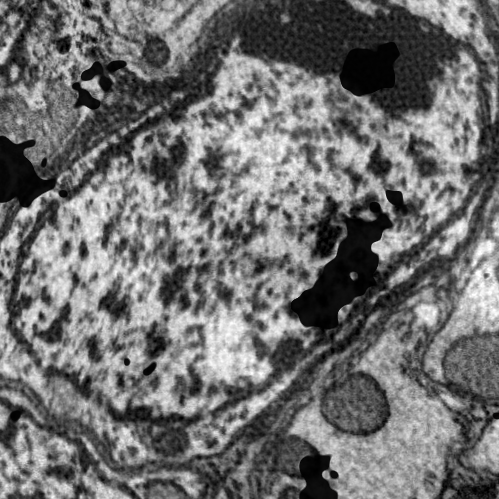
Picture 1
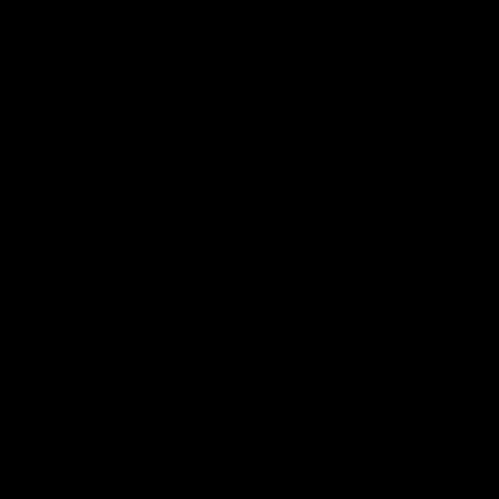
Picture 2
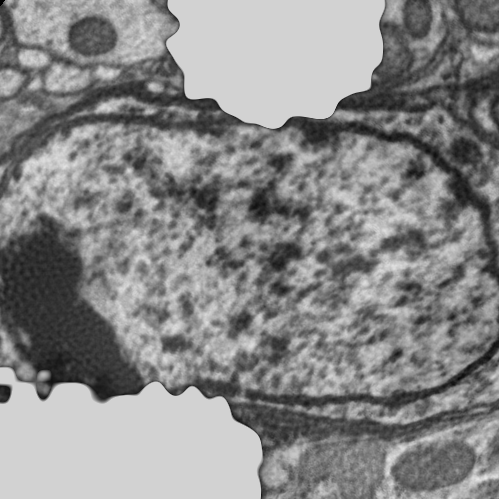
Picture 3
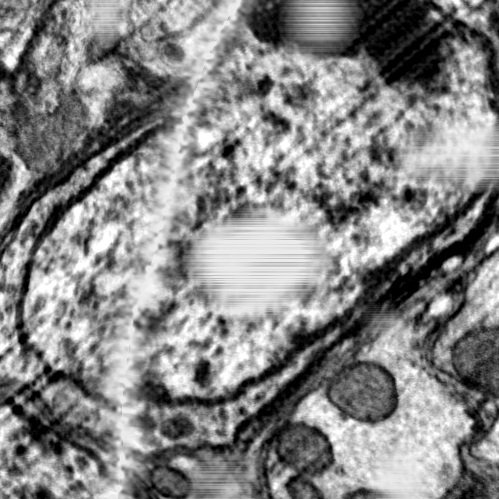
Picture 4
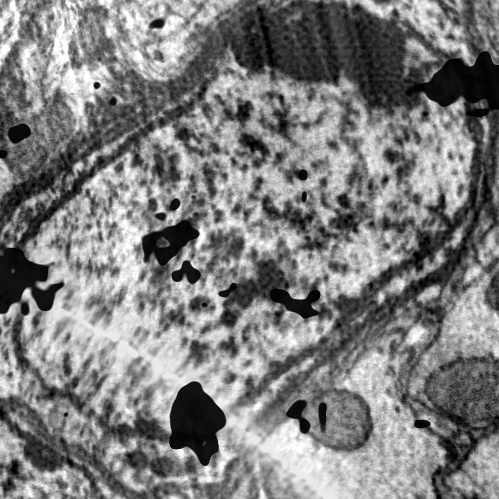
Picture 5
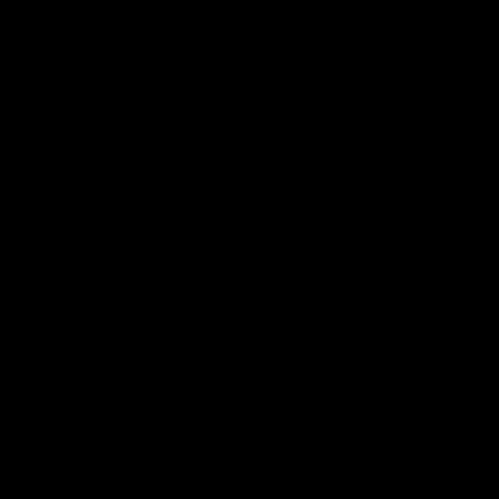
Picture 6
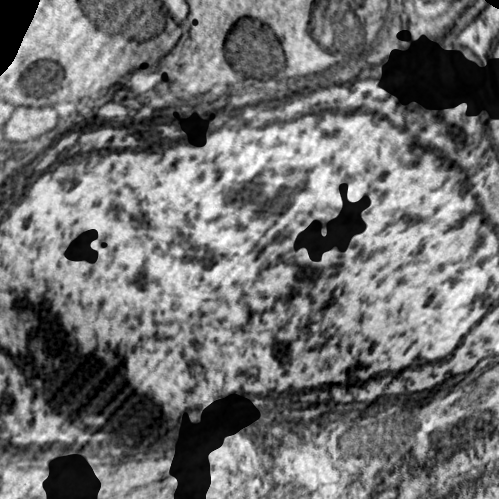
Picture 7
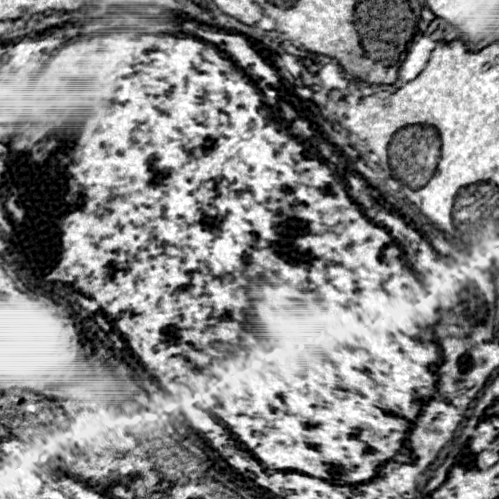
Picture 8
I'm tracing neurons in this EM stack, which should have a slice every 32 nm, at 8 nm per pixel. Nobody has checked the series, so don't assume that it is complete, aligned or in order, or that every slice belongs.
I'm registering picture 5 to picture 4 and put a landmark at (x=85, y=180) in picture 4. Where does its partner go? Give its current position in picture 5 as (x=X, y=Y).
(x=69, y=183)

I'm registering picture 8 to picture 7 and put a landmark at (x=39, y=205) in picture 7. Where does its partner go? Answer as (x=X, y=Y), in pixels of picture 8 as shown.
(x=170, y=51)

